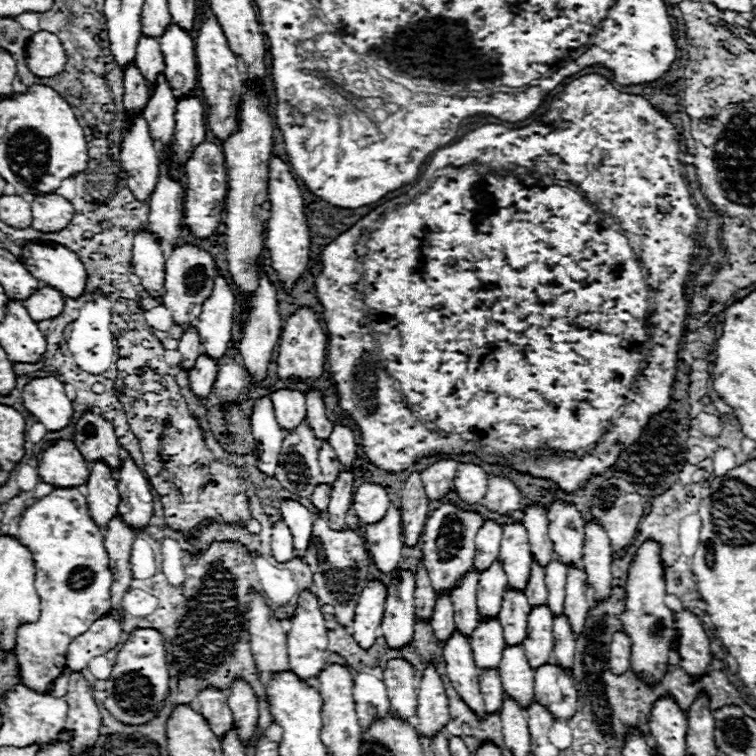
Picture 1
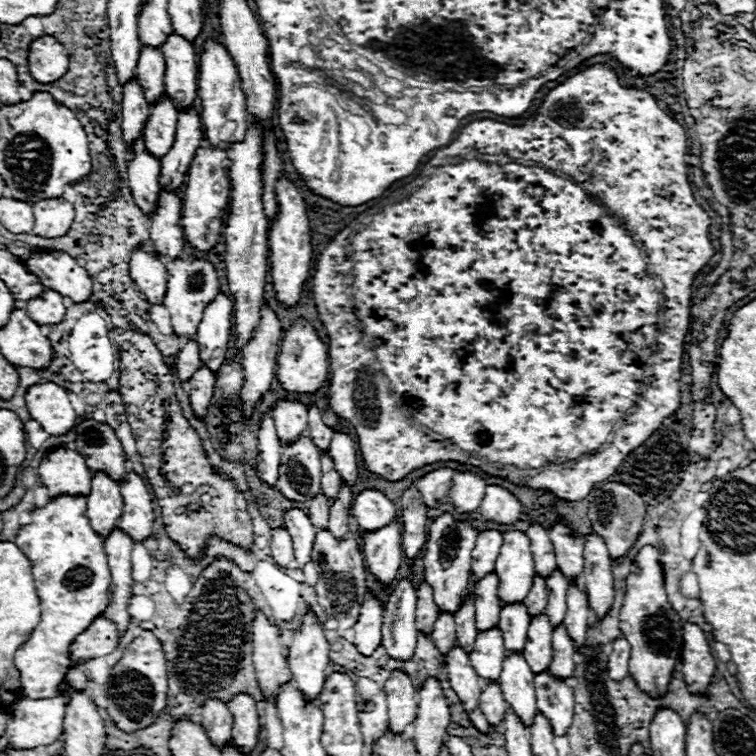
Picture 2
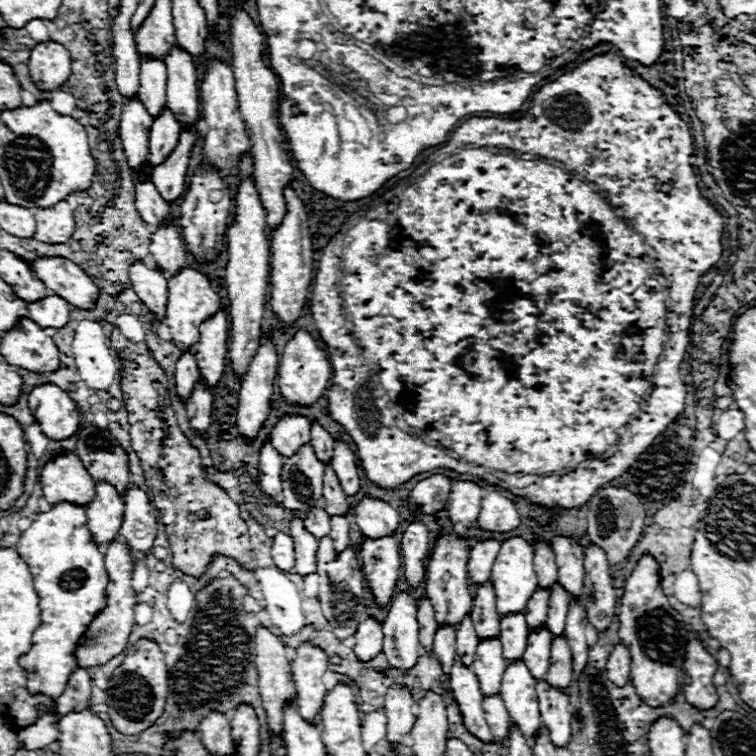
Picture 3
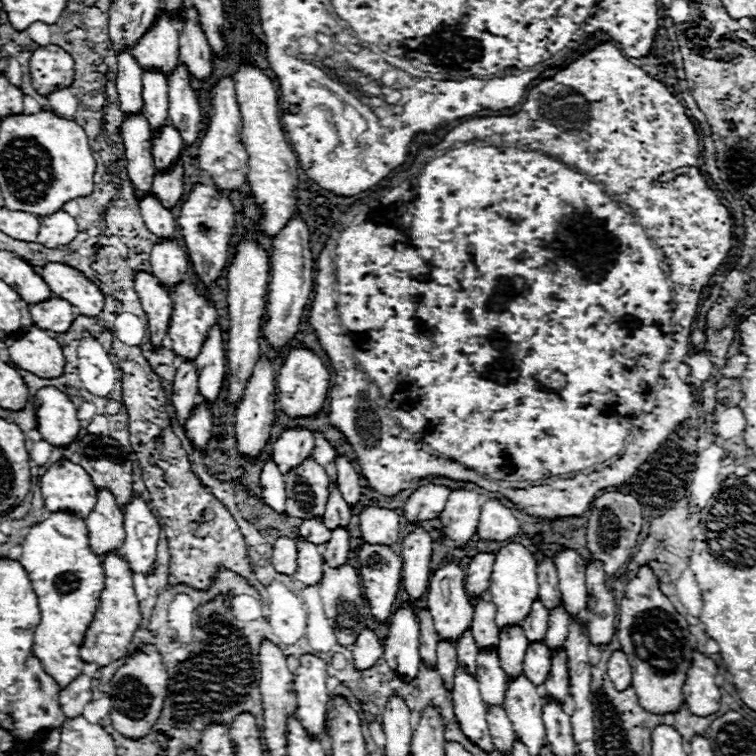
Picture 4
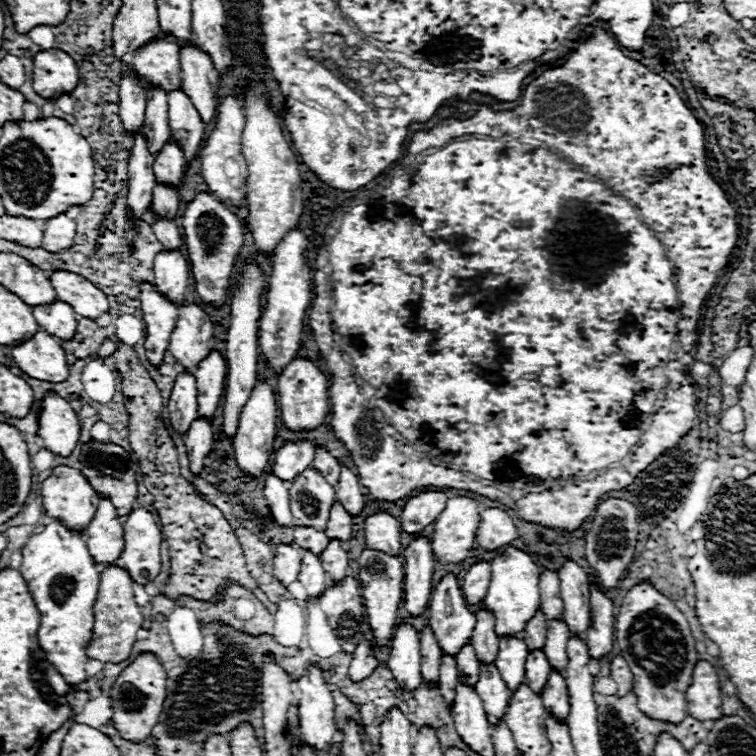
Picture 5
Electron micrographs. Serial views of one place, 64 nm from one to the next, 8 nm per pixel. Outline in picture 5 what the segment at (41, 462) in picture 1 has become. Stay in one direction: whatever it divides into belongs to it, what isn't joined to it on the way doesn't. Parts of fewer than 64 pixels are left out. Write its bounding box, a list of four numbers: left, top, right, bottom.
[42,466,100,534]

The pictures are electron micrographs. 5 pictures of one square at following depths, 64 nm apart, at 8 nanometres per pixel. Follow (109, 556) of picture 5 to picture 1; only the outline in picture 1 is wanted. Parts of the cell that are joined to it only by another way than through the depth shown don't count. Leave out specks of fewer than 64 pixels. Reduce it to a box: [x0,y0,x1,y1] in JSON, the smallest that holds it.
[88,462,120,528]

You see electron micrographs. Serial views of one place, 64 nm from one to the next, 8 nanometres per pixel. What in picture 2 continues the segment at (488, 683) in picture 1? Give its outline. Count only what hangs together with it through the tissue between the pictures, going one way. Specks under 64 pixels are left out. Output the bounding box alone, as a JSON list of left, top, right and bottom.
[480,682,508,728]

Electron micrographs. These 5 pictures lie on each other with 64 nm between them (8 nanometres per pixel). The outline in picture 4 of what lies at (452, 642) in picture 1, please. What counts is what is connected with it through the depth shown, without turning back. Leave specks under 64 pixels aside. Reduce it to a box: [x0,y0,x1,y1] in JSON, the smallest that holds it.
[452,668,494,750]

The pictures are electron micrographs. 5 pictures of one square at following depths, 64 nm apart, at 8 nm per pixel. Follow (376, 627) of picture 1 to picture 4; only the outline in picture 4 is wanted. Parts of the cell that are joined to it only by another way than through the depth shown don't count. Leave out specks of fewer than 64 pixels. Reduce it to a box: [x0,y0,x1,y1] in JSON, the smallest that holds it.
[352,628,382,670]

